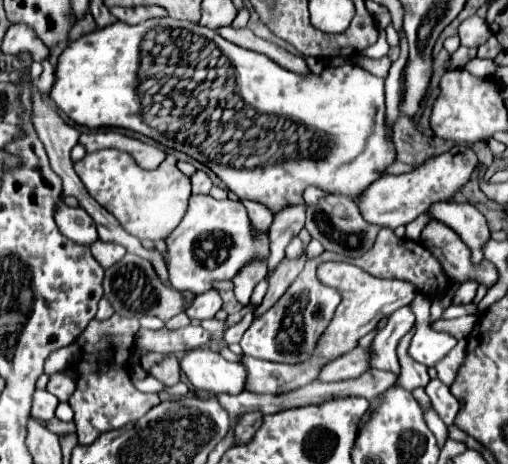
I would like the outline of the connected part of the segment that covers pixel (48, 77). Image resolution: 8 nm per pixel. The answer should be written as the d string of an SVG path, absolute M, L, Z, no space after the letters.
M47 59L44 60L41 65L43 67L43 72L36 82L36 85L41 92L48 95L55 80L55 66L52 65Z

